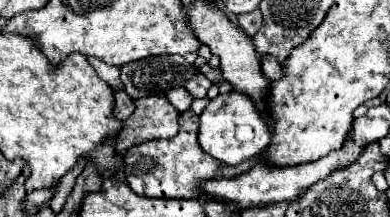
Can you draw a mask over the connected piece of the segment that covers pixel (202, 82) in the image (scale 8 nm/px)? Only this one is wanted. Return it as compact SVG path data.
M195 74L188 82L185 83L185 88L189 90L189 94L193 98L205 98L207 90L211 88L211 81L203 74Z

